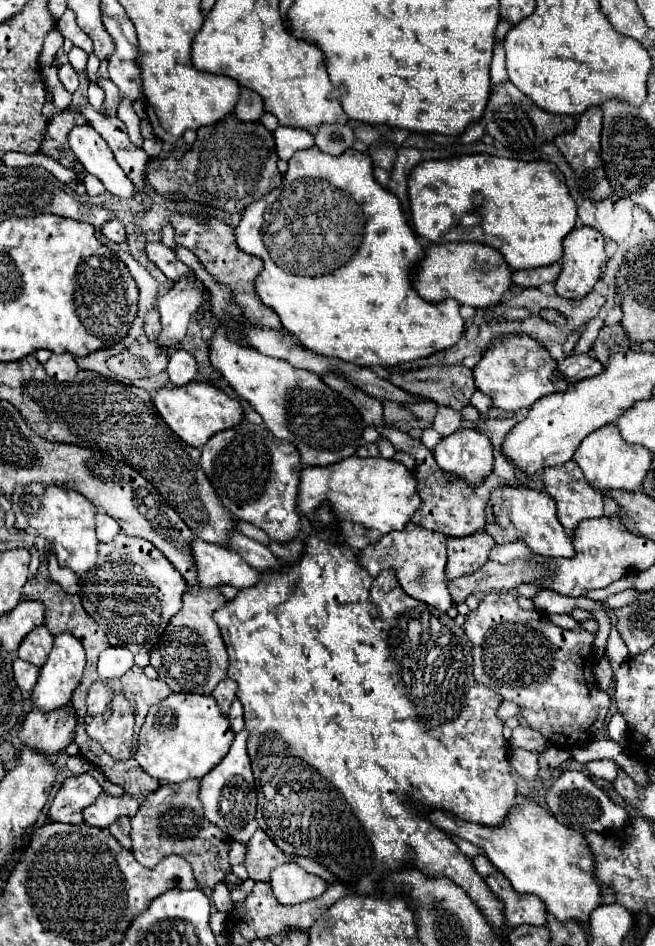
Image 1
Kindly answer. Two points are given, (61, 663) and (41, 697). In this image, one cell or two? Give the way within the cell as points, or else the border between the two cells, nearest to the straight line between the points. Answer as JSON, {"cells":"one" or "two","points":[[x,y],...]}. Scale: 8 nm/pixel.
{"cells":"one","points":[[51,683]]}

